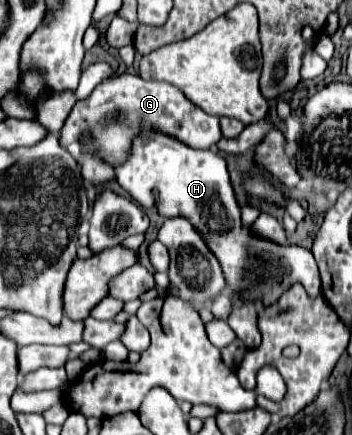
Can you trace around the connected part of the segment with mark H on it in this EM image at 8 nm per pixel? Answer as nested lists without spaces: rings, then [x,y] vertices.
[[[143,127],[133,137],[125,163],[117,163],[115,175],[119,185],[141,207],[157,207],[163,217],[185,217],[205,239],[209,249],[213,249],[231,291],[239,295],[241,301],[251,299],[271,305],[295,281],[303,283],[311,297],[321,293],[321,279],[311,251],[299,245],[281,247],[253,237],[251,229],[243,229],[241,209],[227,177],[225,159],[217,151],[193,149],[175,137]]]

